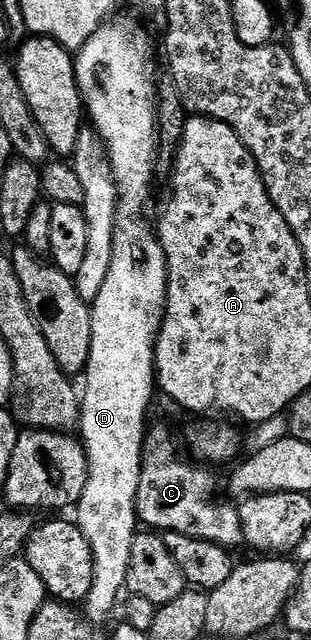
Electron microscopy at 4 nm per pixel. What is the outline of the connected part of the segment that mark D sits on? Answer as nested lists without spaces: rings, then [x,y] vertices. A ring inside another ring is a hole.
[[[121,16],[113,17],[111,20],[104,23],[103,26],[100,26],[98,32],[94,34],[90,38],[90,40],[86,40],[86,44],[82,47],[82,49],[75,51],[74,57],[76,59],[76,79],[78,80],[78,84],[80,85],[80,95],[84,97],[84,105],[86,107],[87,117],[90,119],[91,129],[95,130],[97,134],[99,134],[102,141],[104,141],[105,146],[108,148],[108,159],[110,160],[110,168],[114,172],[114,180],[116,181],[116,191],[118,192],[118,196],[120,199],[118,200],[118,204],[116,205],[116,227],[114,228],[114,256],[110,260],[110,270],[109,275],[106,276],[106,280],[104,285],[102,286],[101,292],[98,293],[98,296],[95,302],[91,303],[92,308],[92,343],[90,344],[90,356],[88,357],[88,368],[86,373],[83,375],[82,381],[84,381],[84,390],[82,386],[82,397],[80,399],[80,420],[78,423],[78,437],[81,442],[84,444],[84,451],[86,452],[86,456],[88,457],[88,479],[86,480],[86,488],[82,492],[82,496],[80,497],[80,501],[78,505],[75,507],[74,515],[75,521],[78,523],[81,532],[86,536],[86,540],[88,541],[88,547],[90,548],[90,552],[92,553],[92,583],[90,584],[90,592],[88,593],[86,599],[86,607],[88,606],[88,614],[87,617],[91,619],[93,623],[100,624],[100,621],[103,620],[104,617],[107,616],[108,613],[111,612],[112,609],[117,606],[121,601],[120,593],[123,595],[126,590],[126,583],[128,580],[128,569],[130,568],[130,548],[134,548],[134,540],[136,539],[136,535],[138,533],[138,519],[136,517],[136,497],[138,496],[138,484],[140,483],[140,477],[142,476],[142,464],[144,463],[144,439],[146,437],[146,427],[149,425],[148,422],[148,409],[152,406],[152,393],[157,393],[158,383],[156,380],[156,337],[160,335],[160,325],[164,323],[164,307],[168,304],[168,261],[166,260],[166,252],[162,248],[162,244],[160,243],[159,237],[154,233],[154,226],[148,223],[148,218],[144,215],[144,209],[148,206],[148,201],[152,198],[152,177],[156,174],[156,166],[158,167],[158,139],[156,137],[156,108],[158,105],[158,77],[156,78],[156,50],[158,54],[158,46],[152,43],[152,38],[148,35],[148,30],[143,26],[145,23],[141,21],[139,17],[131,16],[132,18],[120,18]]]

